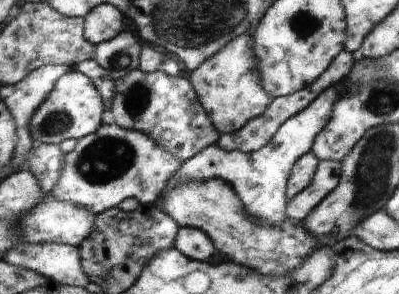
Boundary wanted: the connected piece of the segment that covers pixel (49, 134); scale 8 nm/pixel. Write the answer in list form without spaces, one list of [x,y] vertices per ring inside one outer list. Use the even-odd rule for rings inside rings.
[[[71,69],[58,80],[50,98],[35,113],[31,121],[32,138],[35,139],[36,145],[60,144],[70,138],[81,140],[87,135],[95,134],[99,127],[102,127],[101,111],[104,103],[93,81],[81,72]]]

